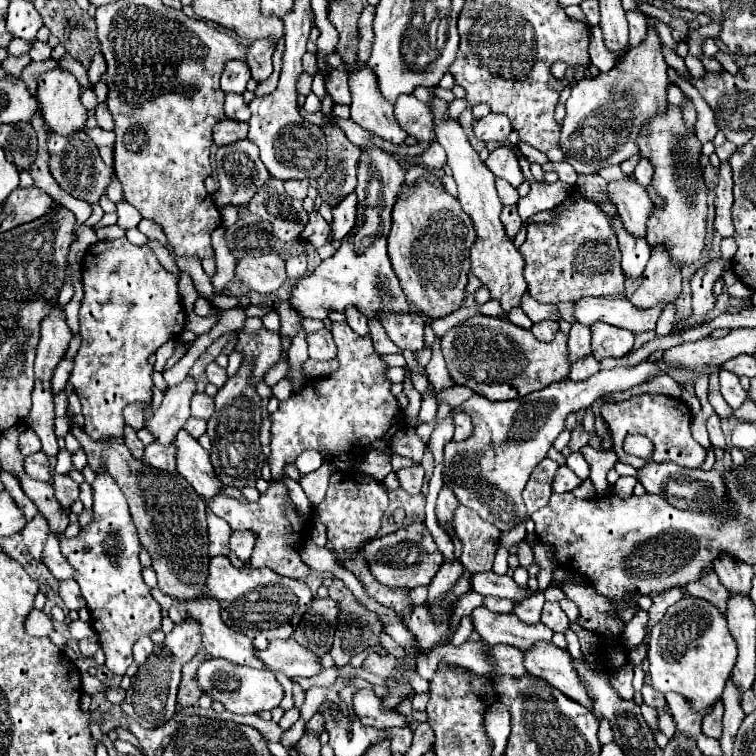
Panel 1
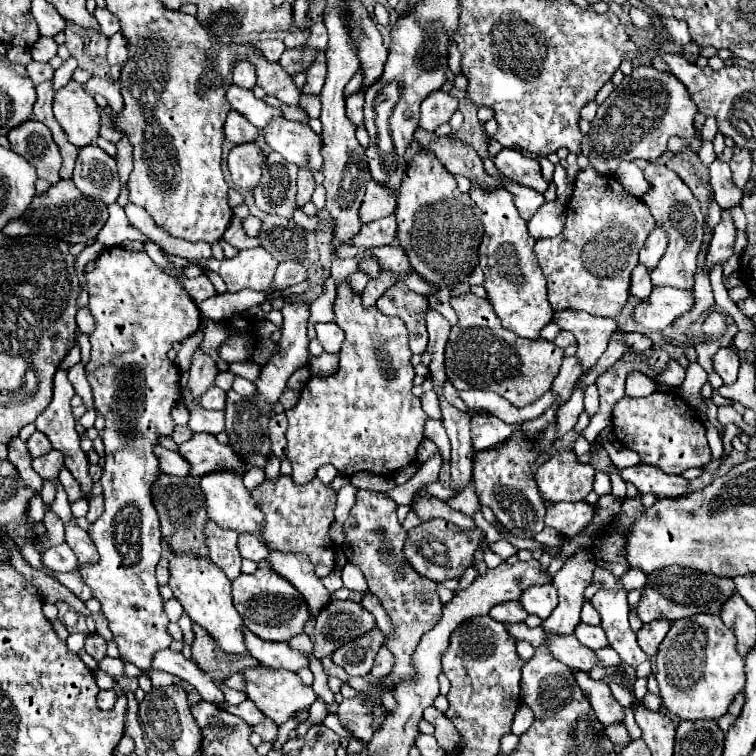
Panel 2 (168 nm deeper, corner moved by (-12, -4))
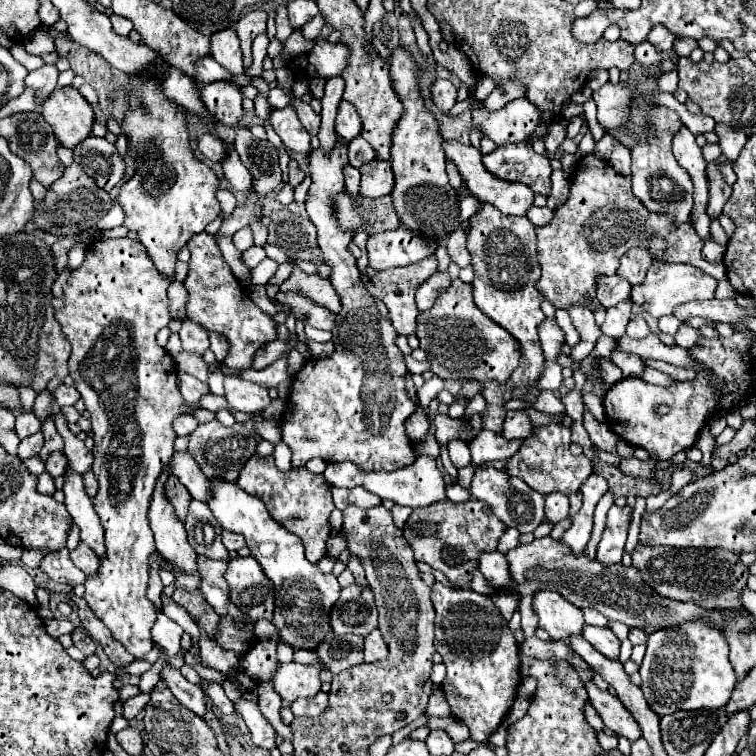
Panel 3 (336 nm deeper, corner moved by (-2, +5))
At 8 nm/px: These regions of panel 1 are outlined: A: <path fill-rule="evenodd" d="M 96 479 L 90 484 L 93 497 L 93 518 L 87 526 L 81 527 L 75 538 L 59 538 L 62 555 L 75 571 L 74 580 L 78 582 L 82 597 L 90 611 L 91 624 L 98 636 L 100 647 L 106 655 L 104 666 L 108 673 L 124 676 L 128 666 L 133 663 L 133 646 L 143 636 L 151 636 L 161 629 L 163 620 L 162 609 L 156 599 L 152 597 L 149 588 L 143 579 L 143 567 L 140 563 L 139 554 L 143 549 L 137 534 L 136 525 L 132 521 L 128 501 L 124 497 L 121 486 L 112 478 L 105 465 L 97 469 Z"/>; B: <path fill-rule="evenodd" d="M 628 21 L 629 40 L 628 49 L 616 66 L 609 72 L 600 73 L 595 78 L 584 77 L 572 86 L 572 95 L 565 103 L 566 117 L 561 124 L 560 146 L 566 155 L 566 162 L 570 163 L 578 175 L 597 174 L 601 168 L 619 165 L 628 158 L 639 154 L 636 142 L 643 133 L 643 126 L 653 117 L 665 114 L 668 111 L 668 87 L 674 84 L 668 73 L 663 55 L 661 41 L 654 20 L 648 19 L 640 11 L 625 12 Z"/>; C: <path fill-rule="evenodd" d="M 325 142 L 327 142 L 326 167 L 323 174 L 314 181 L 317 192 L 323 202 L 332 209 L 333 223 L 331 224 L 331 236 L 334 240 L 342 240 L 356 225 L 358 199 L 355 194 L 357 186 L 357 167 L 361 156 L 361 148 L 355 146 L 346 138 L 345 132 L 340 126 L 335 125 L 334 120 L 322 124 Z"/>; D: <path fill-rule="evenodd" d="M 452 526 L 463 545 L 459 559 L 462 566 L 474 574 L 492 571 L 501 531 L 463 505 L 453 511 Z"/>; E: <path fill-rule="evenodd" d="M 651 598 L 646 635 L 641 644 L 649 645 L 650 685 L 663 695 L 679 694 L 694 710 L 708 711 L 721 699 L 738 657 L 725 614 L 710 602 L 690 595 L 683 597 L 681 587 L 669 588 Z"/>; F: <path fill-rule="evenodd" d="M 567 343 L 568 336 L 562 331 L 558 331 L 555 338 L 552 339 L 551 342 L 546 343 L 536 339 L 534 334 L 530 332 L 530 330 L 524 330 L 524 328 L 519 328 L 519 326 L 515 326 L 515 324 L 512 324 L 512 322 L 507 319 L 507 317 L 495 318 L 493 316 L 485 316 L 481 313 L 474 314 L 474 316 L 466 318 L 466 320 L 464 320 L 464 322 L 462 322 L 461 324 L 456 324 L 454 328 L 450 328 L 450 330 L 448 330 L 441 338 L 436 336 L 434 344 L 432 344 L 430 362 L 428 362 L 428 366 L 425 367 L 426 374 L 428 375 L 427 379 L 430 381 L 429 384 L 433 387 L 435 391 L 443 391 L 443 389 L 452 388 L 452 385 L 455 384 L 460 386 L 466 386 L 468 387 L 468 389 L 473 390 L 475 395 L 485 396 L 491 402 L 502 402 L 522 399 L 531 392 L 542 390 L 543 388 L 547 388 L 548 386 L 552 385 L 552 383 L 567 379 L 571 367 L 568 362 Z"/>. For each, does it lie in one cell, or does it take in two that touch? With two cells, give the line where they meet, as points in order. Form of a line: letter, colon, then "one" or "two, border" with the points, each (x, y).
A: one
B: two, border (649, 19), (646, 22), (645, 40), (628, 49)
C: two, border (354, 192), (349, 193), (334, 209)
D: one
E: two, border (682, 596), (651, 628), (649, 644)
F: two, border (441, 338), (440, 349), (448, 375), (454, 383)

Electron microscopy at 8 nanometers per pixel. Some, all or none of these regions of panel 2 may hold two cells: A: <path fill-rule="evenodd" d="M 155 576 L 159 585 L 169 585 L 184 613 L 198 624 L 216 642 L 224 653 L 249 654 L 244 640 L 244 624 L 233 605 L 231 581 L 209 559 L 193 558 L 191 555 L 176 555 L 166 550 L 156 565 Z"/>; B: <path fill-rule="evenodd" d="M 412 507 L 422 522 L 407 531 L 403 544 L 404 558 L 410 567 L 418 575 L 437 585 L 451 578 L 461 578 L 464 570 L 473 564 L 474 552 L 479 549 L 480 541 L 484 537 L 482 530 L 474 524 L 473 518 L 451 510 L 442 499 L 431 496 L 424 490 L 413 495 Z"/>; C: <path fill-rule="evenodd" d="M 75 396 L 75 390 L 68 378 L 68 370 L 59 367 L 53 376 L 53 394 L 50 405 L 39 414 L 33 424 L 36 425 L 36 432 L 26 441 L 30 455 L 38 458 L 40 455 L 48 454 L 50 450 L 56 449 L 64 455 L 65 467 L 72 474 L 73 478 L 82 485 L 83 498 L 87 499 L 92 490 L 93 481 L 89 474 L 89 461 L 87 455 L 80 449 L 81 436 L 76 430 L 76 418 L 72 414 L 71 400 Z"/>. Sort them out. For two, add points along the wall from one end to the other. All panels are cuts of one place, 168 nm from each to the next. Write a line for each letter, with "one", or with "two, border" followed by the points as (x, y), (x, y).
A: two, border (165, 553), (168, 561), (169, 584)
B: two, border (422, 521), (433, 517), (441, 517), (462, 529), (468, 530), (476, 527)
C: two, border (37, 430), (47, 438), (53, 448)

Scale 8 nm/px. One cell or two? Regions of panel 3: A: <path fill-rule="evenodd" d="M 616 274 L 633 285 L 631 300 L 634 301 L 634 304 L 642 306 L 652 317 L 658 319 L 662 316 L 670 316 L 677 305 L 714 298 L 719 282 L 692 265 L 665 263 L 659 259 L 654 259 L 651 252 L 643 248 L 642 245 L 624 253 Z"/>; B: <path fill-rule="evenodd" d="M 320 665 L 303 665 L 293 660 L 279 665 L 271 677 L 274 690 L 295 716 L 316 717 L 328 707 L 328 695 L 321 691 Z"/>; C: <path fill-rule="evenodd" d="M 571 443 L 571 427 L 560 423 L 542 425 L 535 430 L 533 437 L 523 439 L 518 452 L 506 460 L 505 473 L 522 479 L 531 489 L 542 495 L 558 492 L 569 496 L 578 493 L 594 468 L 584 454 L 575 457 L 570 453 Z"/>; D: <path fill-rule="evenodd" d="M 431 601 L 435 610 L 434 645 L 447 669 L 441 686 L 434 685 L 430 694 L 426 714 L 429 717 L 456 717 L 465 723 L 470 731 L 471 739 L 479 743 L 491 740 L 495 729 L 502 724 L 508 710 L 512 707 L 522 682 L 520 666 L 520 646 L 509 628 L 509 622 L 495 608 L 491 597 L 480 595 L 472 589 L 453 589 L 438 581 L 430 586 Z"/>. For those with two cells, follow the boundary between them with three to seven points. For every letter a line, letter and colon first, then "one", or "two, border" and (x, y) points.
A: two, border (654, 259), (647, 268), (643, 279), (633, 286)
B: two, border (320, 691), (309, 698), (301, 697), (296, 699), (288, 705)
C: one
D: two, border (441, 686), (441, 691), (449, 705), (451, 715)

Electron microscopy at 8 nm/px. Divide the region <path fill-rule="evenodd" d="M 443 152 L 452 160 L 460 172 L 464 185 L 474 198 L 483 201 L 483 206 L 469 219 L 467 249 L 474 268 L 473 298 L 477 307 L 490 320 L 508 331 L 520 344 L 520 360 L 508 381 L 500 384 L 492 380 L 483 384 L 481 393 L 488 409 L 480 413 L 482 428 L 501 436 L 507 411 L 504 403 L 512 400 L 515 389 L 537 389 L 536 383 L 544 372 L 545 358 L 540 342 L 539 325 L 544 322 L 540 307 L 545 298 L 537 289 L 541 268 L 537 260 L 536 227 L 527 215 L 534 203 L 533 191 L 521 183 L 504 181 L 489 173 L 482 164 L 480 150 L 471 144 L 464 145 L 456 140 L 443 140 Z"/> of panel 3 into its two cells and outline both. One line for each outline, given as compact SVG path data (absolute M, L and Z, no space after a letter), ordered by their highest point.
M443 140L443 152L447 160L452 160L460 172L464 185L474 198L478 198L483 203L494 205L499 212L509 216L526 216L534 203L533 191L528 186L521 183L504 181L489 173L488 169L482 164L482 154L480 150L472 147L471 144L464 145L456 140Z
M483 203L480 210L469 219L467 249L474 268L473 298L477 307L490 320L508 331L520 344L520 360L508 381L500 384L492 380L483 384L481 393L488 409L480 413L482 428L501 436L507 411L504 403L512 400L515 389L537 389L536 383L544 372L545 358L540 342L539 325L544 322L540 307L545 298L537 289L541 268L537 260L536 227L528 217L509 216L499 212L494 205Z

